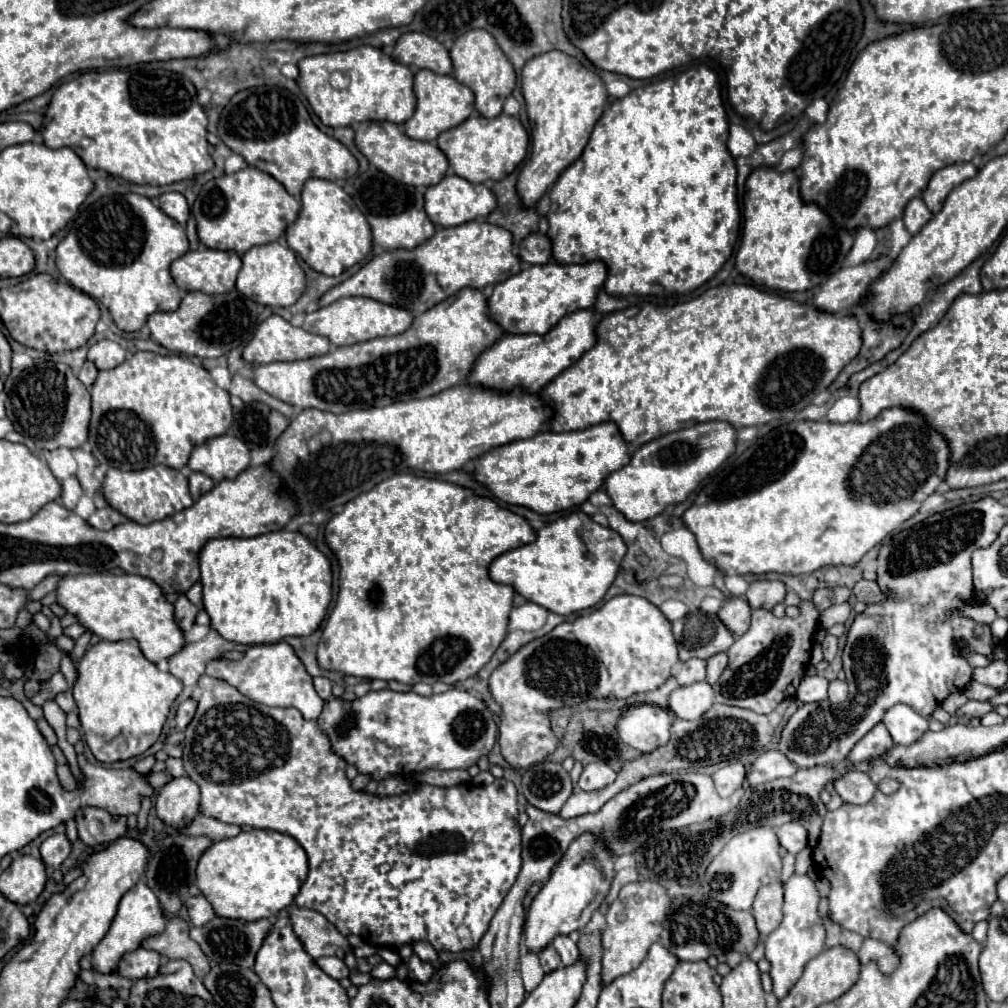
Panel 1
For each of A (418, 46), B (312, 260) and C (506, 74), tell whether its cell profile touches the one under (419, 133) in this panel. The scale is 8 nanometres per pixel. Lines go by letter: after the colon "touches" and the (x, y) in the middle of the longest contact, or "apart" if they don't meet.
A: touches (434, 72)
B: apart
C: touches (469, 88)

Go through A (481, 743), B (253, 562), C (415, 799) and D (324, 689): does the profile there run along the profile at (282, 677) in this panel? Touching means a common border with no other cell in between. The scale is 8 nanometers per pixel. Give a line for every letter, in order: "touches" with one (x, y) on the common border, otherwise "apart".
A: touches (322, 710)
B: touches (265, 643)
C: touches (256, 700)
D: touches (317, 692)

